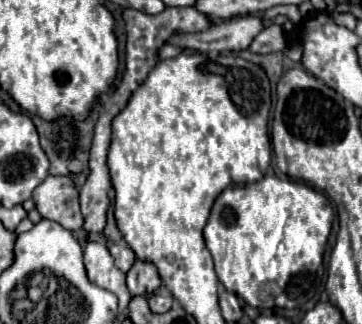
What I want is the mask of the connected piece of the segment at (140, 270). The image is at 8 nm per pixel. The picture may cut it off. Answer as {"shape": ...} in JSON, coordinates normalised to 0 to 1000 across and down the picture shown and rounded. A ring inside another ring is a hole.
{"shape":[[[373,802],[367,827],[351,840],[351,883],[367,914],[378,914],[378,907],[417,914],[445,883],[434,827],[417,809]]]}

